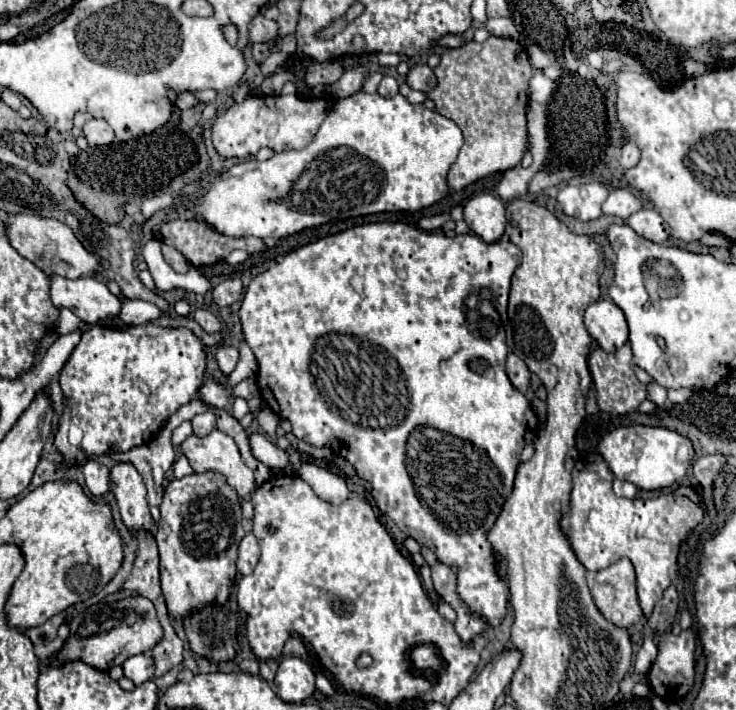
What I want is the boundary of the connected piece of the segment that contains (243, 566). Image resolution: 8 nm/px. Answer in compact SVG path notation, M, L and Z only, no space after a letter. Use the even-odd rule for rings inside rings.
M246 533L244 539L240 541L238 549L238 573L240 575L250 575L260 559L260 547L258 541L252 533Z

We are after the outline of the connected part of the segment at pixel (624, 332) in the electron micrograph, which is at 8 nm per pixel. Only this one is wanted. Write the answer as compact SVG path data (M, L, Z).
M596 301L584 313L584 325L590 337L608 353L614 353L628 341L628 323L620 307L612 301Z

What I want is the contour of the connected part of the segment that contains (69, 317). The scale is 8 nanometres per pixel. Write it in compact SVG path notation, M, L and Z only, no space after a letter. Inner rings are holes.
M62 309L60 311L60 319L58 319L58 323L56 323L56 331L60 333L60 335L66 335L66 333L72 333L72 331L88 331L92 325L88 325L88 323L82 323L70 309Z

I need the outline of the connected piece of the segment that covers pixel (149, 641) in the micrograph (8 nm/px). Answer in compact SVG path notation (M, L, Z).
M142 595L126 597L114 603L102 601L90 605L82 615L72 619L70 631L72 633L56 663L62 663L62 659L86 659L86 663L98 667L100 671L110 671L114 665L122 665L130 655L150 651L164 633L152 601Z

